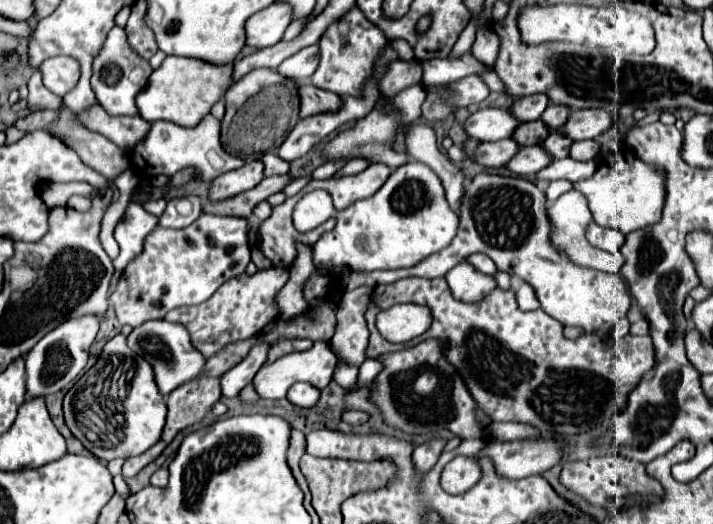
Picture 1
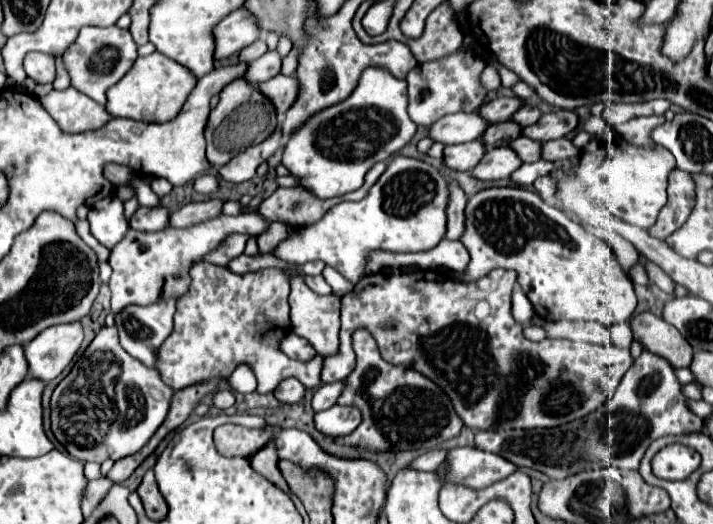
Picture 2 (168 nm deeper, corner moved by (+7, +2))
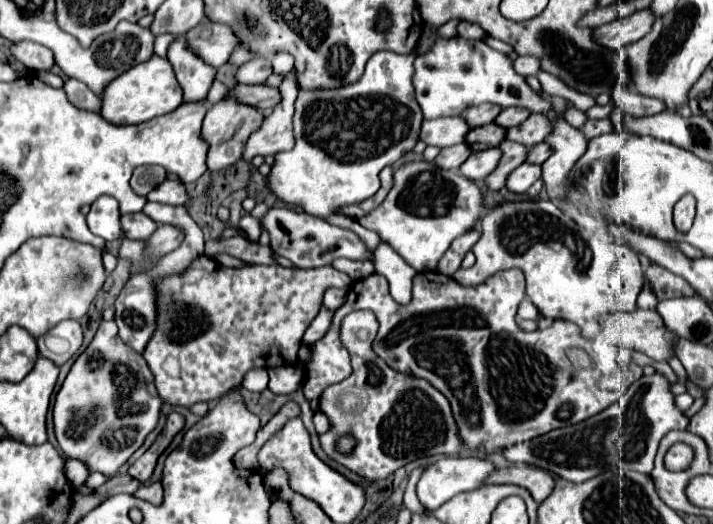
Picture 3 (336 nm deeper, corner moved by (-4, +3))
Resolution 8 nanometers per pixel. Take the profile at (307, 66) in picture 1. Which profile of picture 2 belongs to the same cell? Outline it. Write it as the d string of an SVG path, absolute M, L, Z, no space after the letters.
M267 52L247 66L247 72L243 78L255 86L259 82L265 82L265 80L277 76L279 68L281 68L281 56L277 52Z

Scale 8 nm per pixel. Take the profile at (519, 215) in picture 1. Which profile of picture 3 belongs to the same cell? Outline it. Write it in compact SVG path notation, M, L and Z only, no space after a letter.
M504 201L492 207L482 217L482 237L474 245L476 263L470 269L456 271L454 279L462 285L480 285L482 277L492 277L498 271L520 267L526 275L526 295L548 319L566 319L582 329L582 335L602 329L600 317L618 311L636 311L636 299L644 283L644 273L636 251L616 241L600 239L592 233L584 235L582 227L570 219L552 201Z

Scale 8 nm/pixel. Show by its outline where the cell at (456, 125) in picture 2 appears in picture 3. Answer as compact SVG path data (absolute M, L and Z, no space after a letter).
M440 117L432 121L422 123L422 135L420 139L426 145L436 145L436 147L450 147L456 143L464 143L466 135L472 127L464 117Z

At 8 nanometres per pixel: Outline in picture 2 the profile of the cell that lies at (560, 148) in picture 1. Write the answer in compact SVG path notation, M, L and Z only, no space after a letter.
M525 136L517 138L513 144L511 144L513 152L517 152L517 156L523 160L523 162L537 162L539 156L541 156L541 144L537 142L531 142L531 140L525 140Z

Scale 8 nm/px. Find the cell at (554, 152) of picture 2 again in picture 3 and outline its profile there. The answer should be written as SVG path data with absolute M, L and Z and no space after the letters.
M540 143L540 145L534 145L528 153L528 163L536 163L536 165L542 165L548 157L552 155L552 147L548 143Z

